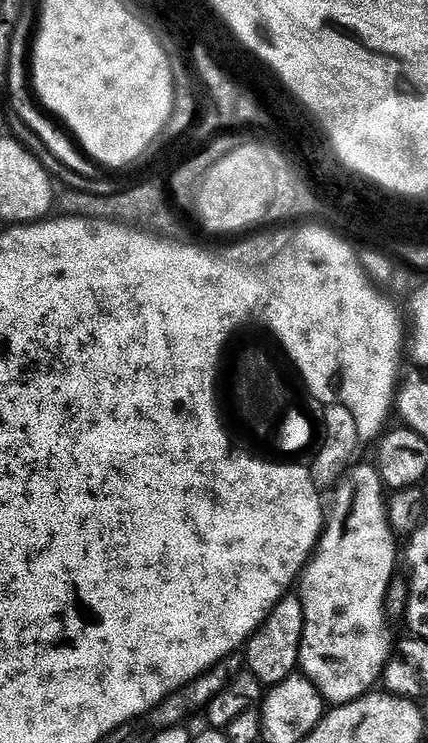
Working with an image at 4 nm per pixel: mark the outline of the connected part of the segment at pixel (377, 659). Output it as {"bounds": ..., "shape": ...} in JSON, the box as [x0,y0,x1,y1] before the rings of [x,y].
{"bounds":[298,462,397,706],"shape":[[[372,462],[360,463],[353,463],[335,485],[331,493],[332,509],[327,509],[320,543],[298,580],[298,595],[304,607],[298,668],[332,706],[348,704],[373,691],[384,675],[384,667],[394,647],[394,636],[388,633],[388,624],[384,621],[384,603],[388,600],[388,587],[396,572],[397,537],[389,524],[386,485],[380,478],[380,469]]]}

